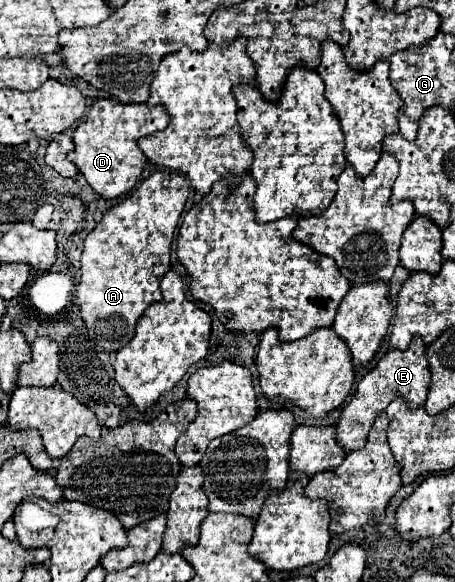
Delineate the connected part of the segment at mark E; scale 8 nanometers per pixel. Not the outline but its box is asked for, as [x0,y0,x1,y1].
[337,336,431,452]

